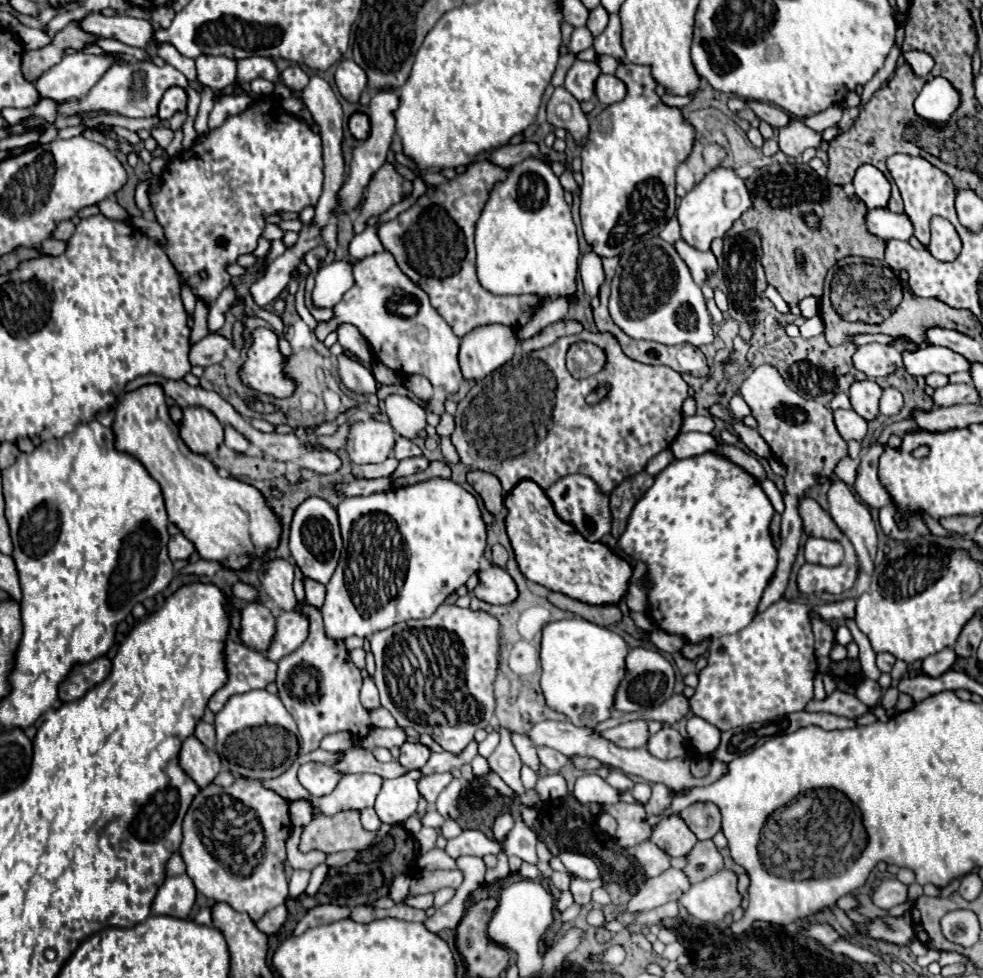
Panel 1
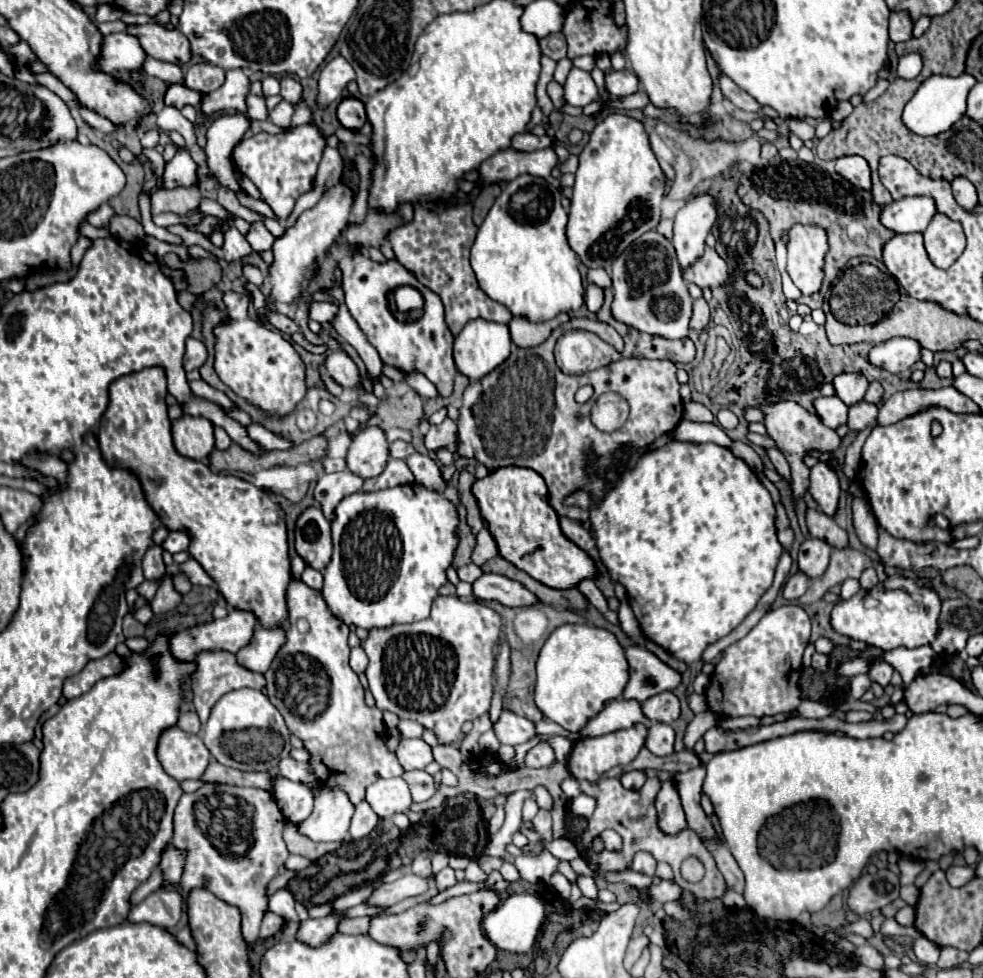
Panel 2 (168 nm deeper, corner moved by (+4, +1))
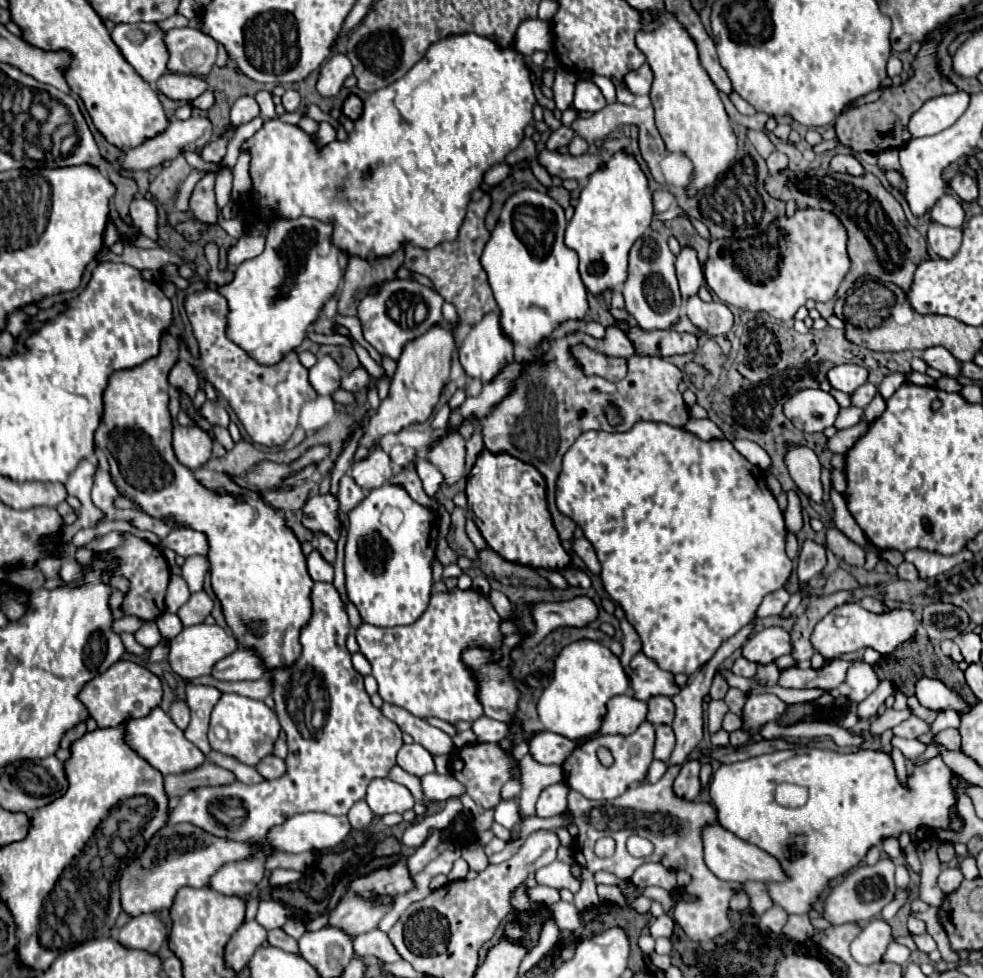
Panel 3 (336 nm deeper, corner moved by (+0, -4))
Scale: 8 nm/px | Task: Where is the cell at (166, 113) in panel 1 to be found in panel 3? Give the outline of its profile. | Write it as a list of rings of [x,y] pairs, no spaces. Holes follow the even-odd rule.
[[[204,91],[200,97],[196,97],[196,99],[192,101],[192,105],[194,105],[196,109],[208,111],[208,109],[214,105],[214,93],[212,93],[212,91]]]

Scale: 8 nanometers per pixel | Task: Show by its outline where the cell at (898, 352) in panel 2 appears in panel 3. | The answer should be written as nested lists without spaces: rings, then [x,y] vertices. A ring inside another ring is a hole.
[[[930,347],[922,353],[922,359],[948,377],[960,377],[960,361],[944,347]]]

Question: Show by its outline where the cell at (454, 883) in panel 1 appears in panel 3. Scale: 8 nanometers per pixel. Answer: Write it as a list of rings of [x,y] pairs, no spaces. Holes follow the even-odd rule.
[[[344,895],[338,905],[328,913],[328,927],[344,931],[350,939],[372,931],[378,921],[392,909],[392,903],[368,903],[366,899],[356,899],[356,895]]]

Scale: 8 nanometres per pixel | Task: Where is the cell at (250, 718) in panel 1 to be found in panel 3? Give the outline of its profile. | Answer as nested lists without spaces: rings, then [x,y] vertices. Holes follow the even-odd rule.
[[[222,693],[216,707],[212,709],[208,739],[210,739],[210,747],[214,751],[220,751],[224,755],[232,755],[248,765],[256,765],[264,755],[272,753],[272,747],[274,747],[274,741],[278,739],[278,733],[280,733],[280,723],[276,719],[276,713],[270,707],[266,707],[262,701],[242,697],[238,693]],[[218,727],[222,727],[226,731],[226,739],[220,739],[216,735]]]

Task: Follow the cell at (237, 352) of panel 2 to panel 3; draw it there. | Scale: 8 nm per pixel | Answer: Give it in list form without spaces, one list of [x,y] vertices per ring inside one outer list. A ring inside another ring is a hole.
[[[206,287],[202,291],[186,295],[184,309],[200,347],[198,365],[194,367],[200,377],[200,387],[204,383],[210,383],[220,391],[254,443],[266,447],[284,445],[296,429],[300,407],[306,401],[314,401],[318,397],[308,383],[308,369],[298,361],[298,355],[290,351],[276,367],[260,367],[254,359],[248,359],[246,351],[236,347],[236,343],[226,337],[226,303],[224,297],[214,289]]]

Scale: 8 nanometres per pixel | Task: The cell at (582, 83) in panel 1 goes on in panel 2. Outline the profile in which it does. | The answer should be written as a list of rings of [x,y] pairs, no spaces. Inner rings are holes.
[[[572,68],[566,84],[564,84],[564,98],[568,104],[572,106],[586,106],[590,102],[594,102],[596,98],[600,98],[600,92],[590,76],[590,72],[580,70],[580,68]]]

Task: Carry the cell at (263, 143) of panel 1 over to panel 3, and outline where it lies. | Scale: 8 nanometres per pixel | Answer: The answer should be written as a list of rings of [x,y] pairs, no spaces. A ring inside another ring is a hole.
[[[320,123],[320,129],[318,129],[316,137],[318,137],[318,143],[320,143],[320,145],[330,143],[330,141],[336,139],[336,129],[334,129],[330,123]]]

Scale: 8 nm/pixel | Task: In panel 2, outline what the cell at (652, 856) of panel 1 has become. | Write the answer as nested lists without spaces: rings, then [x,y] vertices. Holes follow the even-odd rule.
[[[636,852],[634,858],[632,858],[630,868],[634,872],[642,872],[642,874],[652,876],[654,870],[656,870],[656,858],[652,854],[648,854],[648,852]]]

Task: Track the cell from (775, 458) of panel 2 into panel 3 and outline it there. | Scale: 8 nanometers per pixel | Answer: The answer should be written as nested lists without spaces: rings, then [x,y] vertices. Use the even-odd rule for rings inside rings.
[[[794,491],[788,493],[788,507],[784,511],[784,523],[790,533],[798,533],[802,529],[802,507],[800,507],[800,499]]]

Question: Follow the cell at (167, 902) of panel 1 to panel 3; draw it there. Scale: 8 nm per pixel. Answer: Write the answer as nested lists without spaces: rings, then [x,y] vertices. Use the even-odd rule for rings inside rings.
[[[156,913],[140,915],[130,919],[118,931],[118,943],[128,949],[142,949],[148,953],[156,953],[160,945],[166,941],[166,927]]]

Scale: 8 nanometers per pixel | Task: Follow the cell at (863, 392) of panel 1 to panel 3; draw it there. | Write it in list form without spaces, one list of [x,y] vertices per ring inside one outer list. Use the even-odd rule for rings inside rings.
[[[844,363],[844,365],[836,365],[828,371],[828,381],[834,389],[844,391],[844,393],[852,393],[856,391],[856,387],[864,385],[868,379],[868,371],[860,365],[852,365],[852,363]]]

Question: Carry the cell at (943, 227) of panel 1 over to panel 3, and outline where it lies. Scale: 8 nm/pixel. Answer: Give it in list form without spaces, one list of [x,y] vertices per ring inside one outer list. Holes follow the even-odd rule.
[[[932,221],[926,241],[928,241],[930,253],[934,253],[934,255],[938,255],[942,259],[950,259],[960,249],[962,231],[960,229],[952,229],[952,227],[944,227],[944,225]]]

